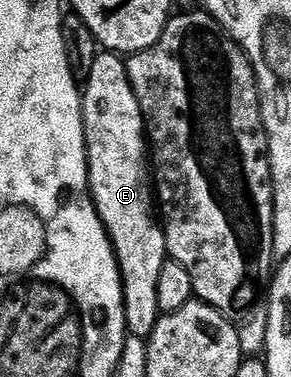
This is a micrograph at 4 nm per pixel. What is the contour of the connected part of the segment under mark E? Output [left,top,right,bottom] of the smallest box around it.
[83,51,168,338]

